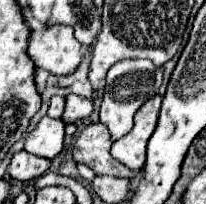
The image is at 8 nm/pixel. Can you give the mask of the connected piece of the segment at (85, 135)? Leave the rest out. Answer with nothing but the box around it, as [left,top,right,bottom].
[74,124,142,178]

